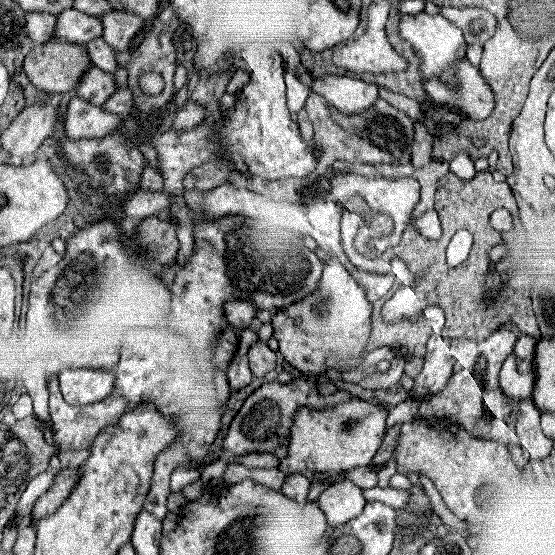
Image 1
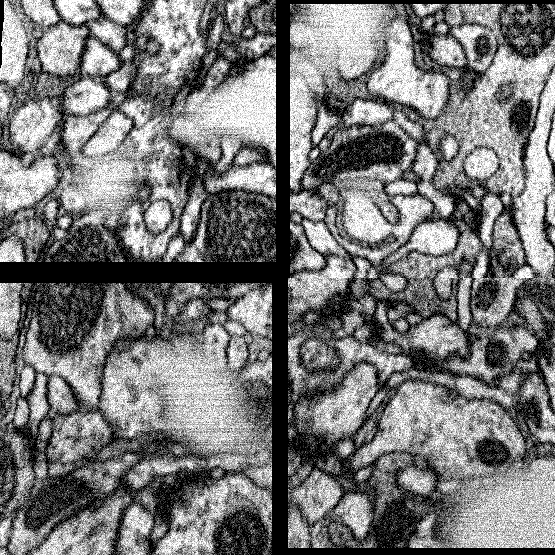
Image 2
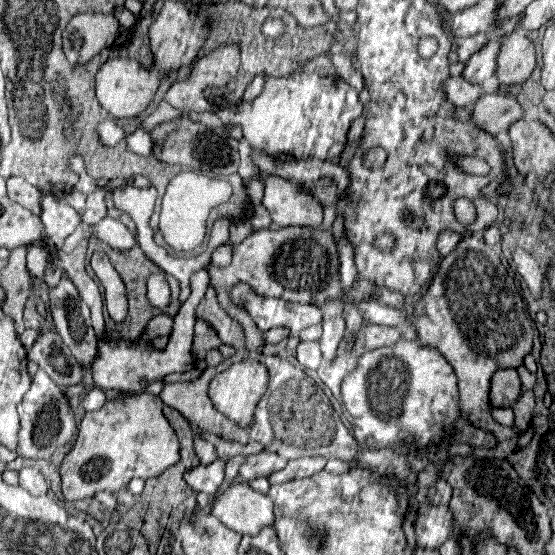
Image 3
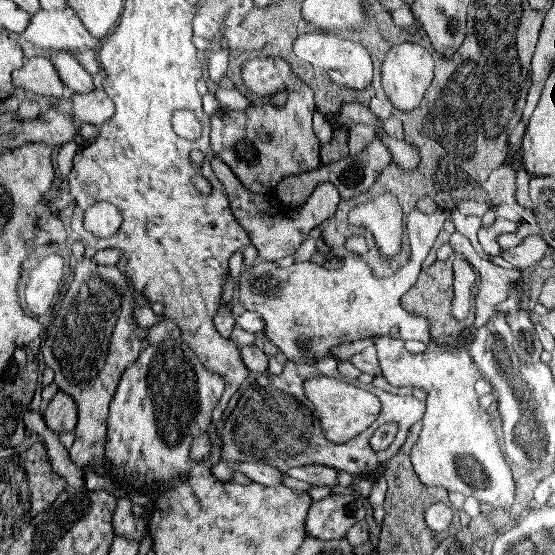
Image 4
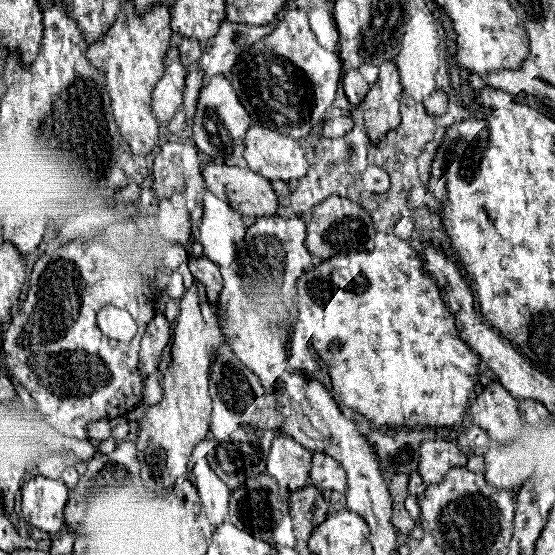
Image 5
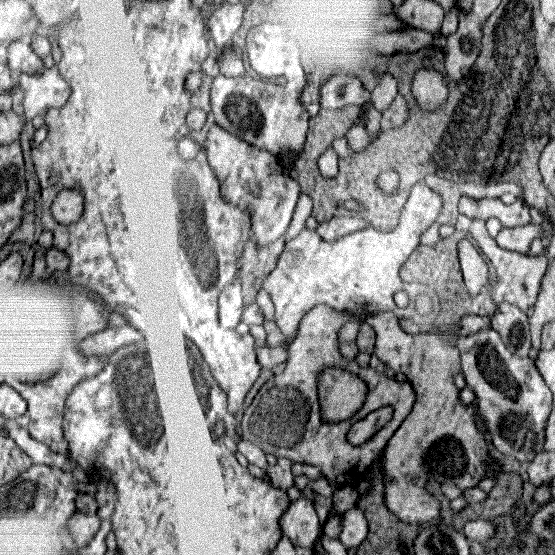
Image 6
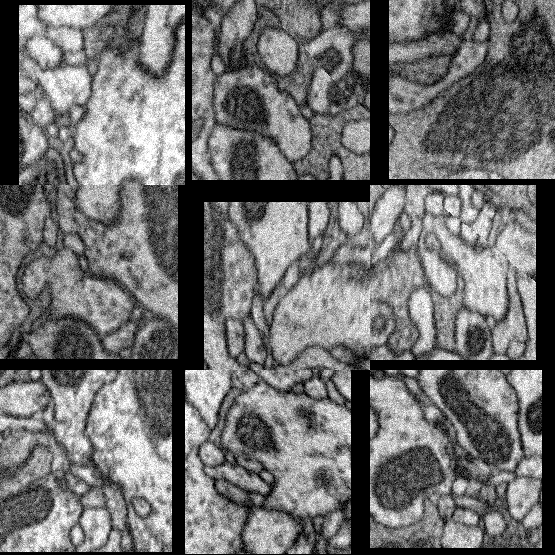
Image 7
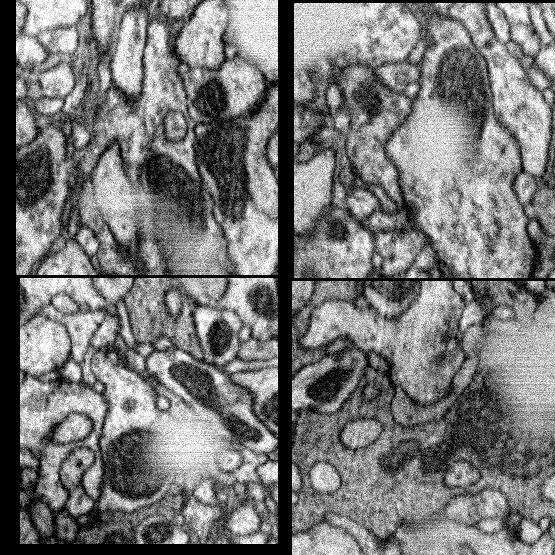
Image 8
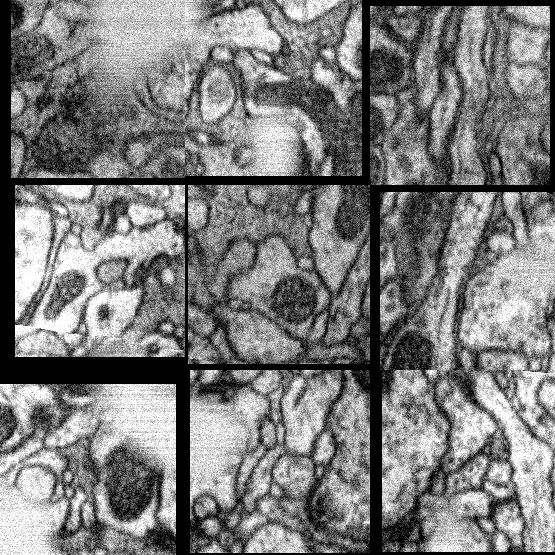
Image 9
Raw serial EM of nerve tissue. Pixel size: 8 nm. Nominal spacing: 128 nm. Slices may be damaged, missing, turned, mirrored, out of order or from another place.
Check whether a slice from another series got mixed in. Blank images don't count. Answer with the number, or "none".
5

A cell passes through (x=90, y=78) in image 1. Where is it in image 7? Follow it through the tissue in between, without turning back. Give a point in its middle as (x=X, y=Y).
(x=42, y=49)

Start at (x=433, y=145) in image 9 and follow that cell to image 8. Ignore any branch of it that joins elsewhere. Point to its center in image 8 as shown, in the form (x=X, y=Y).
(x=127, y=63)

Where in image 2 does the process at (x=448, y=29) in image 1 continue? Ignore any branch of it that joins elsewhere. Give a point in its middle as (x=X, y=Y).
(x=445, y=50)

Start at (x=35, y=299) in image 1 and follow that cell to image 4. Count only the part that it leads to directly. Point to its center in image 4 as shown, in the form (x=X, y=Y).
(x=95, y=329)

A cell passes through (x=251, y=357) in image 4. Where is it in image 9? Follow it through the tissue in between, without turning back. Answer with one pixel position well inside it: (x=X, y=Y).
(x=268, y=380)

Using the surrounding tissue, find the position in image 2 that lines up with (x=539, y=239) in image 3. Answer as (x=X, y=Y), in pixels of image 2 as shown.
(x=18, y=226)

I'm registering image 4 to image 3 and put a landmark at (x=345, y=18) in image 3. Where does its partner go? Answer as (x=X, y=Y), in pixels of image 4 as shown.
(x=217, y=50)

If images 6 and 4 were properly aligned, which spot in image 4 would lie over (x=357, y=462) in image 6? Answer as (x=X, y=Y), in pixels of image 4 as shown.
(x=378, y=469)

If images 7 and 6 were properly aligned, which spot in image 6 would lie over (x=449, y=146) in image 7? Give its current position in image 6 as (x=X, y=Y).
(x=453, y=166)

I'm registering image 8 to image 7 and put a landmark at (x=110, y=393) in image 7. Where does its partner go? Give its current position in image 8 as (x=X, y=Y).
(x=407, y=117)

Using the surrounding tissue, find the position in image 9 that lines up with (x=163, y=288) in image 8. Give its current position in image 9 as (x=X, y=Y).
(x=155, y=274)

